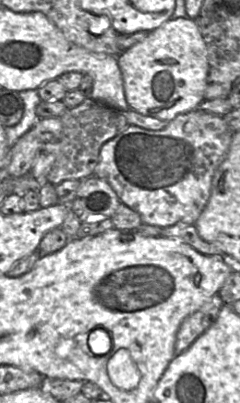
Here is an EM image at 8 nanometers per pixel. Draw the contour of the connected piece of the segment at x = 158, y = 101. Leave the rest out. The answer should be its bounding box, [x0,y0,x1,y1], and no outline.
[117,19,207,122]

